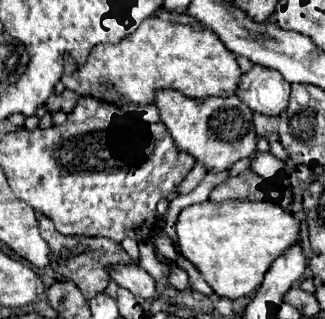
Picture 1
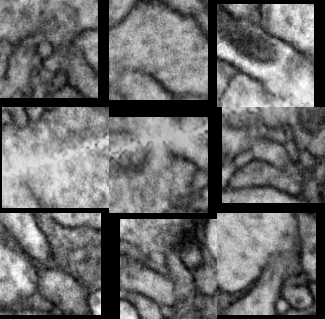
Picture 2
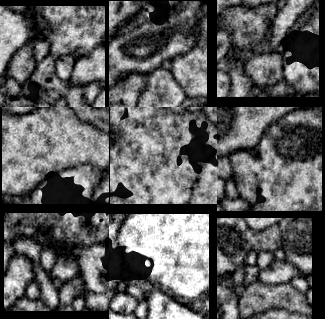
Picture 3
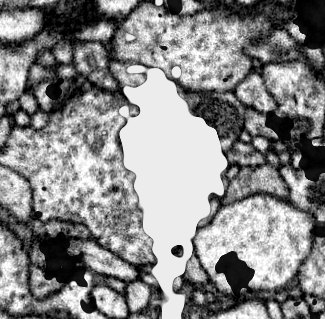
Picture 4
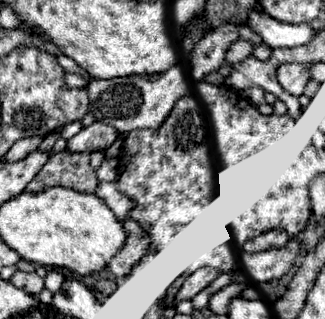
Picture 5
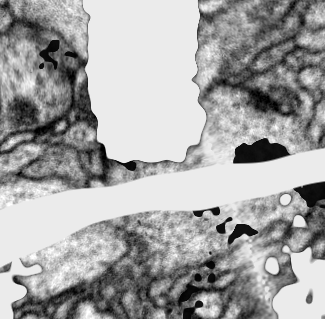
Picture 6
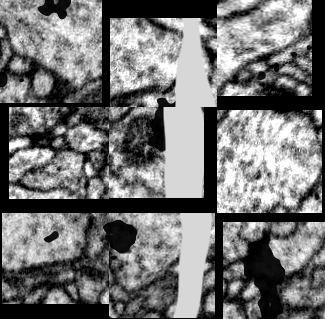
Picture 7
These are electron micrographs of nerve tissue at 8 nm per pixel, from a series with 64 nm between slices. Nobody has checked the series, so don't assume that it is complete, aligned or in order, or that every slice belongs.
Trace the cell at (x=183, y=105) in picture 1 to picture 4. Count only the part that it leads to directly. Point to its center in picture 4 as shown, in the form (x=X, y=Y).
(x=212, y=120)

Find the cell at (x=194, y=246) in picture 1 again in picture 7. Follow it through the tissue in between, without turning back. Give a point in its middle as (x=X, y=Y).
(x=24, y=226)

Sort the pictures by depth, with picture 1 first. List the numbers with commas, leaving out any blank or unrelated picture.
1, 2, 3, 4, 5, 6, 7

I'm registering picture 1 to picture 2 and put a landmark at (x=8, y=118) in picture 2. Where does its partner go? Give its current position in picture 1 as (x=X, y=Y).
(x=19, y=119)

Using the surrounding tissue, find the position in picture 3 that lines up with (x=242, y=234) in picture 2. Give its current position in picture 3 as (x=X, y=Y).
(x=180, y=240)

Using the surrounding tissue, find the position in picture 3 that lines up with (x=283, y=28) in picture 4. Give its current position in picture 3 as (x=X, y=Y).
(x=134, y=31)

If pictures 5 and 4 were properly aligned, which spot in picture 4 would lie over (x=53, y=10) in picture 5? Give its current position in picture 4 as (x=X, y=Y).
(x=261, y=24)

